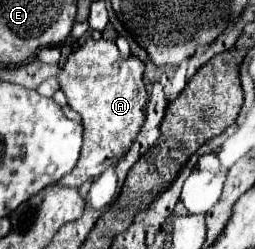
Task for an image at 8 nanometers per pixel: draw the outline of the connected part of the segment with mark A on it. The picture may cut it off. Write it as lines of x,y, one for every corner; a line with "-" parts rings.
89,37
85,41
85,45
81,45
75,53
69,55
65,67
59,73
59,83
61,83
61,89
67,97
67,101
69,101
69,107
75,109
83,117
85,133
83,133
81,157
77,161
75,169
71,173
67,173
59,183
69,185
69,187
81,187
87,179
101,175
105,167
109,167
113,161
119,161
127,153
127,149
135,141
135,137
137,137
137,133
139,133
139,129
145,121
143,107
145,107
145,101
147,101
147,91
145,91
145,85
143,85
143,79
141,79
143,69
145,69
145,65
133,55
129,59
121,59
117,45
113,41
107,41
107,39
93,41

